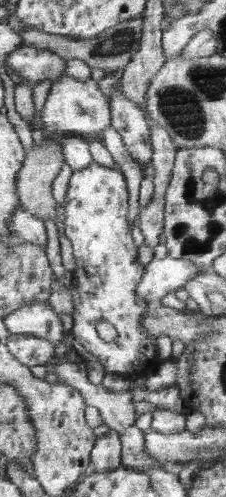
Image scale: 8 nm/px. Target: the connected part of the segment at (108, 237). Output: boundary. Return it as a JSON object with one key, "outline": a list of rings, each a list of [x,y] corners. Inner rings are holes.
{"outline":[[[95,161],[83,170],[73,171],[63,207],[65,236],[72,243],[73,255],[76,259],[76,268],[73,271],[77,284],[71,292],[74,311],[73,327],[70,332],[74,337],[76,349],[84,354],[84,360],[103,365],[107,374],[113,373],[120,376],[140,371],[147,375],[148,371],[160,364],[160,359],[157,358],[159,340],[157,337],[145,334],[144,318],[146,312],[154,305],[137,292],[137,287],[140,286],[146,273],[147,265],[137,260],[139,248],[133,240],[132,227],[129,222],[130,192],[124,172],[119,168],[109,168]],[[101,320],[111,323],[116,328],[118,337],[114,342],[107,343],[99,338],[97,322]]]}

